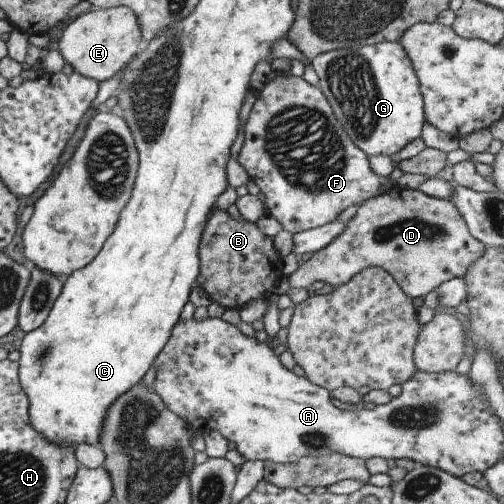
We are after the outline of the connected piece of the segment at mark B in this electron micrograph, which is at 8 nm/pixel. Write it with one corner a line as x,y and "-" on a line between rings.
223,209
213,210
202,226
198,244
199,288
211,302
240,309
249,300
266,299
273,293
281,272
282,259
272,243
272,237
263,234
255,223
235,220

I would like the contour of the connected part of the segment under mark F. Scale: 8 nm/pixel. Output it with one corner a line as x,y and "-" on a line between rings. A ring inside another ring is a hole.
272,72
254,96
249,118
243,126
245,136
237,154
237,162
257,186
258,192
263,194
266,213
275,218
287,232
295,234
333,222
347,206
366,201
377,190
387,190
391,183
396,186
390,178
377,177
371,172
367,157
349,140
341,123
333,118
327,99
316,85
287,72
282,75

